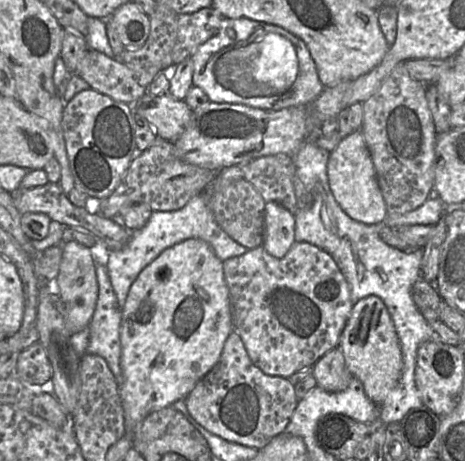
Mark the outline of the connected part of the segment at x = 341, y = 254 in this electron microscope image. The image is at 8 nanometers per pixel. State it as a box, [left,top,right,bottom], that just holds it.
[293,118,446,425]

